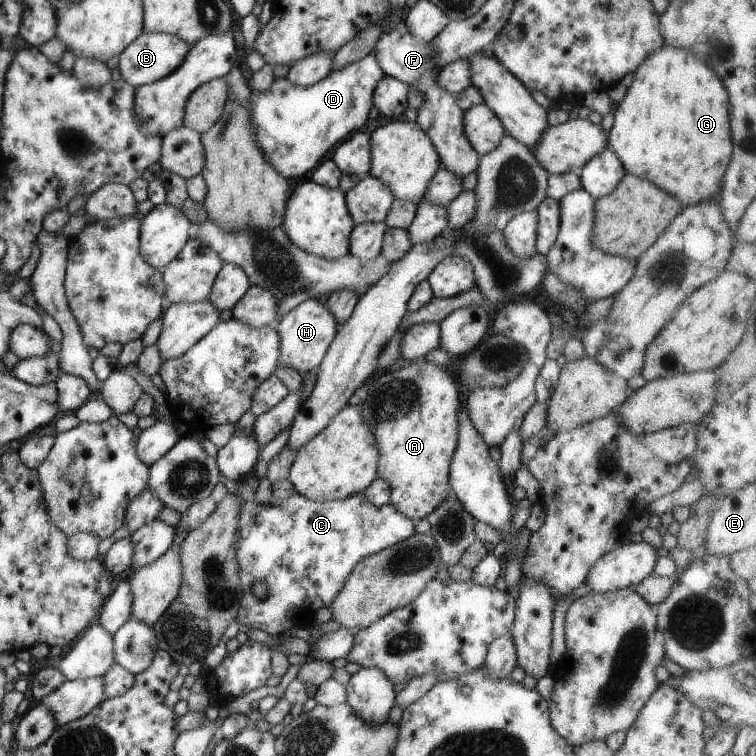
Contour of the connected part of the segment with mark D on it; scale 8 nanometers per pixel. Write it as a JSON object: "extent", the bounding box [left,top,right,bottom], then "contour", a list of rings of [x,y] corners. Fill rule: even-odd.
{"extent":[253,52,385,180],"contour":[[[372,52],[360,61],[330,72],[310,87],[296,87],[282,78],[275,80],[266,93],[253,90],[253,135],[269,164],[274,164],[276,171],[288,180],[309,175],[340,143],[364,126],[374,105],[376,84],[385,75]]]}

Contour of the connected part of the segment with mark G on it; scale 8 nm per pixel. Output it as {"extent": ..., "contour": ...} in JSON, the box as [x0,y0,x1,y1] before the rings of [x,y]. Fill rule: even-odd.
{"extent":[608,44,733,208],"contour":[[[665,44],[657,52],[649,55],[642,64],[640,64],[640,67],[634,73],[634,82],[632,82],[632,86],[628,88],[624,100],[622,100],[620,104],[615,104],[612,111],[614,115],[614,126],[612,126],[612,130],[608,132],[609,148],[613,152],[616,152],[621,163],[624,164],[627,173],[643,177],[645,180],[648,180],[649,183],[656,184],[657,187],[668,192],[668,195],[673,195],[684,208],[688,205],[694,205],[707,199],[713,199],[720,195],[722,181],[728,172],[733,152],[729,103],[728,90],[721,77],[713,70],[713,68],[710,68],[706,62],[702,62],[700,57],[696,56],[694,52],[690,52],[690,49],[682,49]]]}

